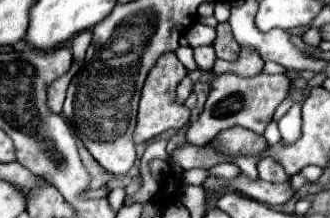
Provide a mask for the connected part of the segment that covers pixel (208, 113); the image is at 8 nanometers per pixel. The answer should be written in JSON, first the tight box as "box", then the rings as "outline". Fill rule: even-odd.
{"box":[188,72,290,146],"outline":[[[224,72],[220,76],[216,76],[212,80],[212,90],[210,96],[206,100],[204,112],[200,114],[198,122],[194,122],[188,128],[188,142],[196,144],[196,146],[204,146],[208,142],[212,142],[212,138],[226,128],[232,126],[244,126],[252,132],[264,134],[266,126],[272,122],[274,110],[278,108],[278,104],[286,98],[290,88],[290,80],[284,74],[266,74],[260,72],[252,78],[242,78],[236,72]]]}

